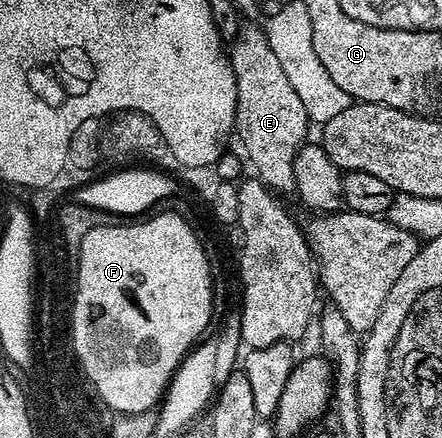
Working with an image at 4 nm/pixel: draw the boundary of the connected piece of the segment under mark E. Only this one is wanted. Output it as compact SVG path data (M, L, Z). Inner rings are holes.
M249 22L240 29L236 39L228 49L229 64L233 67L237 86L236 139L241 139L245 147L244 155L248 163L253 163L256 179L264 182L274 193L292 193L296 189L295 158L306 143L305 136L311 129L307 110L299 102L299 94L287 79L283 65L271 50L264 27ZM249 24L249 25L247 25ZM249 155L249 158L248 156Z

